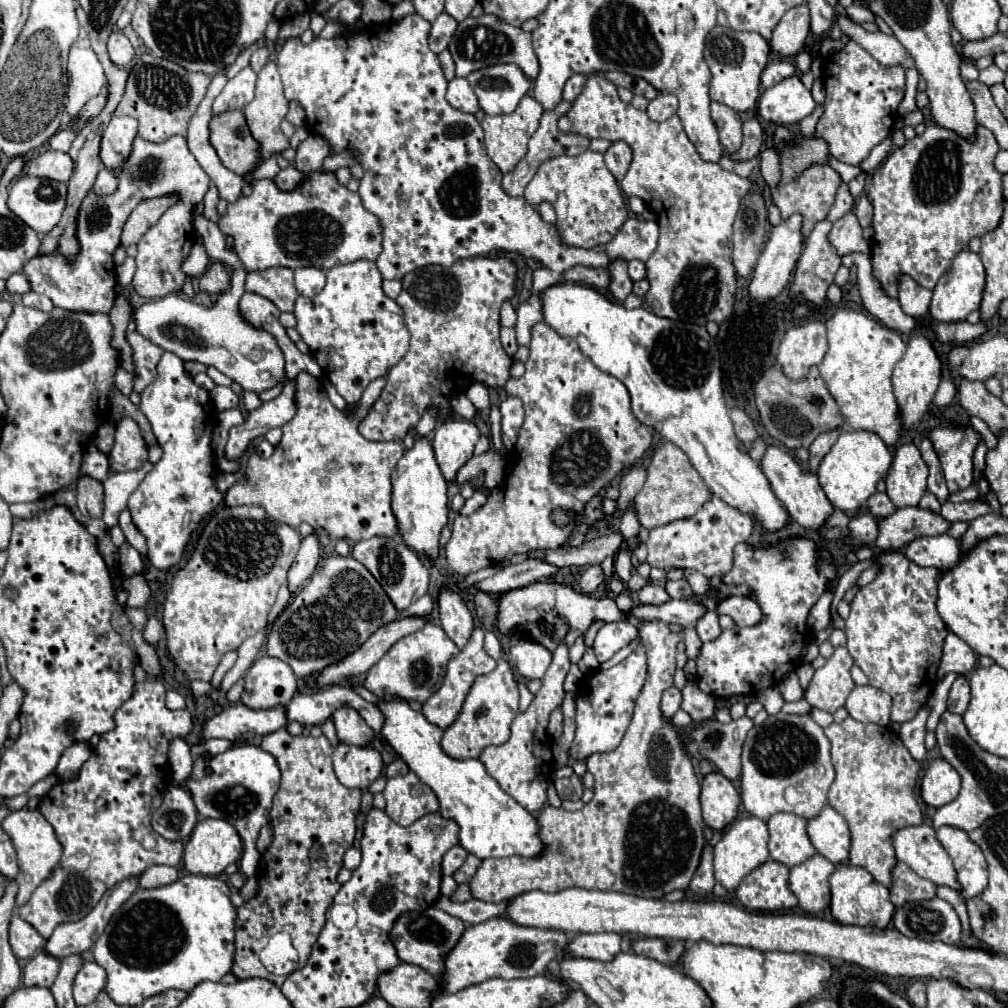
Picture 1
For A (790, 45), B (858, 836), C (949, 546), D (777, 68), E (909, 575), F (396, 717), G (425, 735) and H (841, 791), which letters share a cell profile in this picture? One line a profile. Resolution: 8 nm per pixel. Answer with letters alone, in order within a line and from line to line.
A
B H
C
D
E
F G

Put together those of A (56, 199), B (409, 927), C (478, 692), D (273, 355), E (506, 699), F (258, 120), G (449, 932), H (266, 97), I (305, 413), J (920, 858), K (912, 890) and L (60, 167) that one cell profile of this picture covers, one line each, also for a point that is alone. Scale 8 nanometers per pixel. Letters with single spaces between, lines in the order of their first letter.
A
B G
C E
D
F H
I
J
K
L

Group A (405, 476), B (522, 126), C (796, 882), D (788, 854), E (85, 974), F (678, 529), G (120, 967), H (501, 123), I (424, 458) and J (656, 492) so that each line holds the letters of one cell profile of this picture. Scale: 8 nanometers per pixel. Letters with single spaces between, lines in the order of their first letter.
A I
B H
C
D
E
F
G
J

